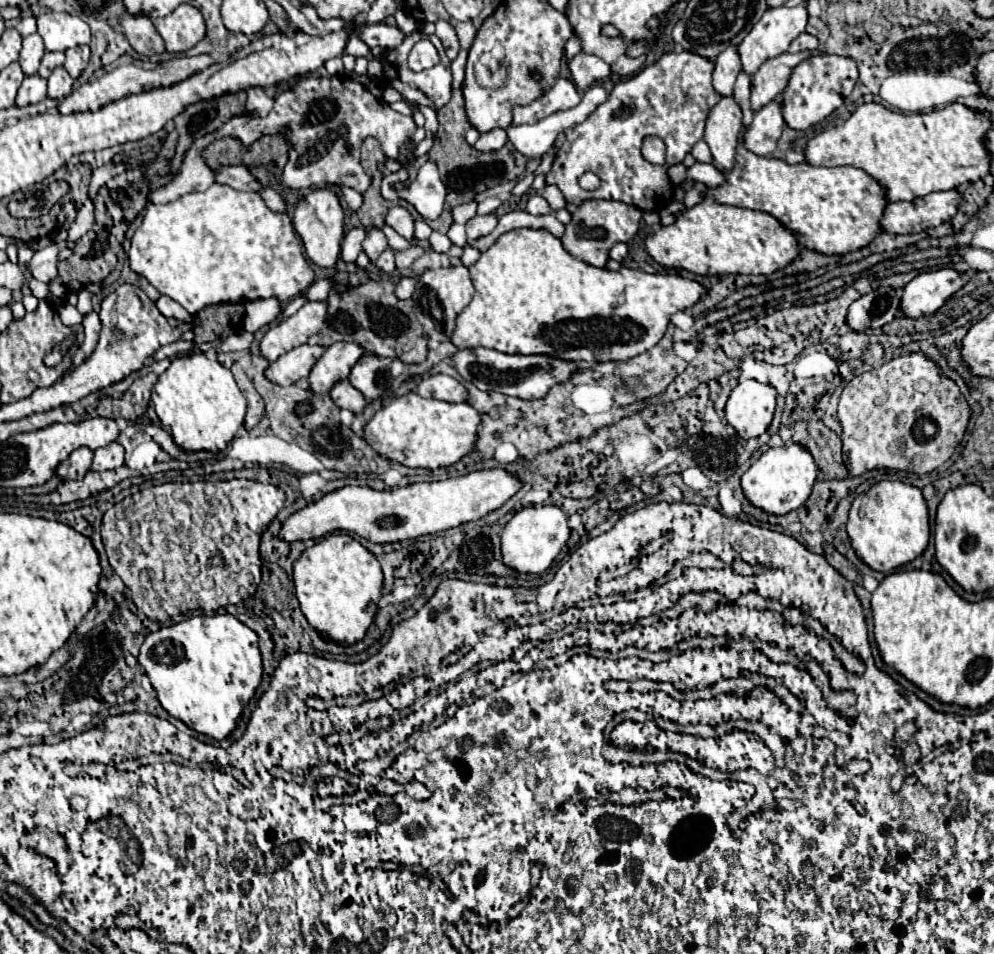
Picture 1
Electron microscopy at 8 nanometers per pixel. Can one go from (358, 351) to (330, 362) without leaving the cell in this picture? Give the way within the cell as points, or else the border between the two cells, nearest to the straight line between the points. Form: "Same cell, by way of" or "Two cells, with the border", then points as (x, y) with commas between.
Same cell, by way of (344, 359)

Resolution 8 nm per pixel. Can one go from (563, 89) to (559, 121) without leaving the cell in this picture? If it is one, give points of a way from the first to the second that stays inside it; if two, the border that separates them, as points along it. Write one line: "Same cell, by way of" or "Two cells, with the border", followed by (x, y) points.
Two cells, with the border (512, 125), (536, 123), (538, 120), (554, 114), (554, 112), (574, 108), (574, 106), (581, 102), (582, 92)

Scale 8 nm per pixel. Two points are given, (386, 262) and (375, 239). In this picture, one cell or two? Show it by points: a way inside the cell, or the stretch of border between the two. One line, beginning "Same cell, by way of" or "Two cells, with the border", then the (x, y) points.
Two cells, with the border (373, 265), (376, 263), (376, 260), (378, 260), (378, 258), (380, 257), (380, 254), (382, 254), (382, 252), (389, 248)

